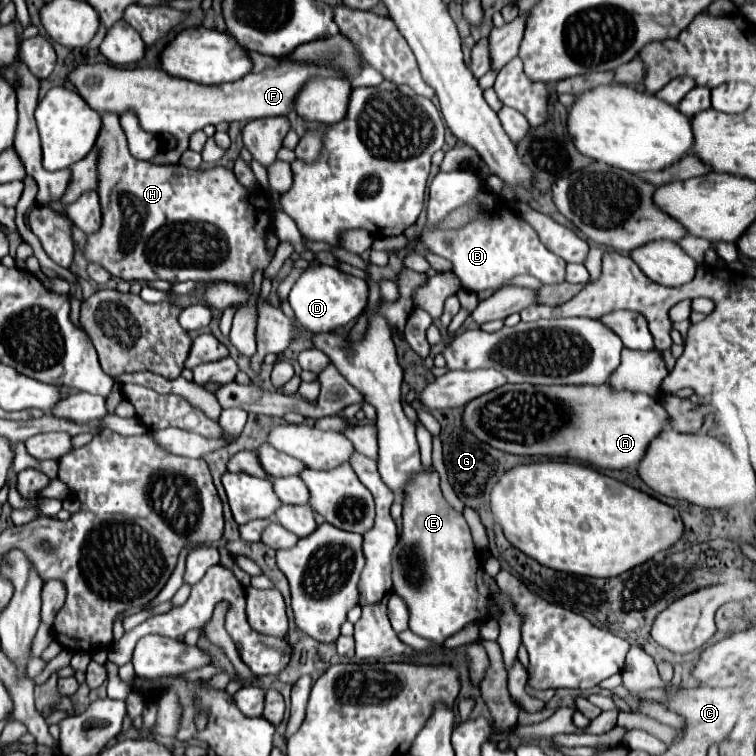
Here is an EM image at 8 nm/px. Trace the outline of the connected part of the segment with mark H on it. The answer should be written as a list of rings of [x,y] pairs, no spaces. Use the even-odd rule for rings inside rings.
[[[104,113],[102,115],[102,129],[100,135],[96,139],[96,149],[98,149],[98,197],[100,197],[100,207],[102,207],[102,225],[96,233],[90,233],[86,237],[86,245],[82,249],[82,255],[86,261],[96,263],[100,267],[104,267],[112,277],[120,277],[126,281],[150,281],[150,279],[164,279],[168,283],[176,283],[176,281],[236,281],[236,283],[248,283],[252,279],[252,271],[254,269],[266,269],[272,253],[266,251],[264,245],[264,235],[272,223],[272,205],[270,199],[266,195],[254,195],[248,189],[244,189],[232,171],[224,169],[224,167],[214,167],[214,169],[188,169],[184,165],[154,165],[148,161],[138,161],[130,155],[128,151],[128,141],[126,135],[120,127],[118,115],[116,113]]]

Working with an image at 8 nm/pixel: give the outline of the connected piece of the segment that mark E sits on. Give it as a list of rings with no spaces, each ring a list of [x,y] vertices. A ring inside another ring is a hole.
[[[420,473],[416,489],[402,505],[404,529],[392,563],[394,593],[400,593],[410,609],[410,631],[442,647],[466,623],[488,617],[490,593],[482,581],[482,565],[466,519],[444,501],[438,473]]]

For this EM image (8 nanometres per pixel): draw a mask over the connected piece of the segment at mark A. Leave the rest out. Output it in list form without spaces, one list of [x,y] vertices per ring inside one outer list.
[[[506,383],[466,405],[464,425],[484,443],[514,455],[580,459],[596,469],[638,467],[650,443],[670,427],[670,415],[648,393],[604,385]]]

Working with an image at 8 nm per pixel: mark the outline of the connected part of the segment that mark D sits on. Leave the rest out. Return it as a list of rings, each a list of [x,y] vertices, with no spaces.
[[[330,265],[308,267],[298,277],[298,281],[294,283],[294,287],[288,295],[290,307],[292,307],[298,323],[304,325],[312,333],[334,331],[336,327],[350,323],[354,317],[358,317],[364,311],[366,299],[368,299],[368,285],[364,283],[364,279],[346,275]]]

